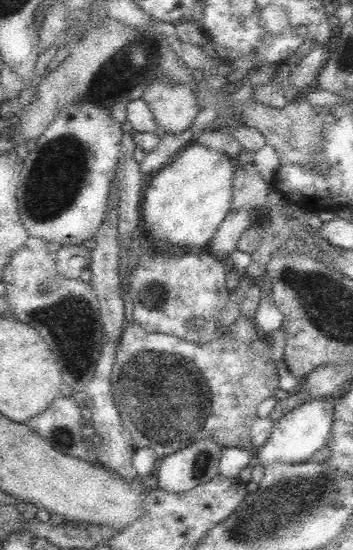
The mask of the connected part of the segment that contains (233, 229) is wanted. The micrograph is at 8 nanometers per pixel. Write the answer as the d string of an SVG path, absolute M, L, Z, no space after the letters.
M245 209L228 212L205 250L220 261L230 253L237 252L240 237L250 228L251 216Z

